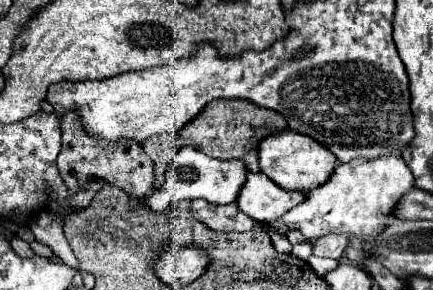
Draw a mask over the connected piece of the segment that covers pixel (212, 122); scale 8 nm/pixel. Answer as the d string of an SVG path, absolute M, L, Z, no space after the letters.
M215 100L209 102L205 106L205 110L193 118L183 130L181 134L173 140L173 136L169 134L159 134L153 136L149 140L145 140L141 144L143 152L155 162L155 182L153 182L153 190L161 188L163 184L163 174L161 174L161 160L165 156L171 156L171 146L175 146L179 150L179 146L183 146L185 142L189 142L191 146L203 150L205 154L219 158L219 160L243 160L245 168L249 172L259 172L259 158L257 158L257 150L259 150L259 142L265 140L267 136L281 132L287 128L287 120L273 110L261 108L253 102L247 100Z

